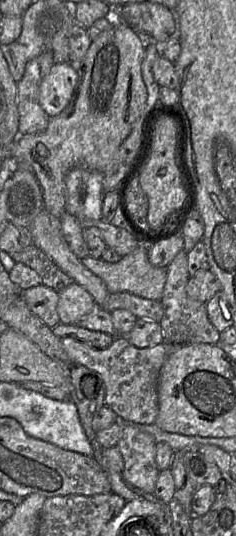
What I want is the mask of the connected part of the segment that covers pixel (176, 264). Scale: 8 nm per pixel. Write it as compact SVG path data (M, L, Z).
M182 249L167 265L167 279L164 286L163 296L160 299L164 307L164 316L159 322L163 333L164 342L175 346L190 344L216 345L220 340L220 332L214 327L208 318L207 303L202 303L190 298L186 292L190 275L187 268L187 252Z

